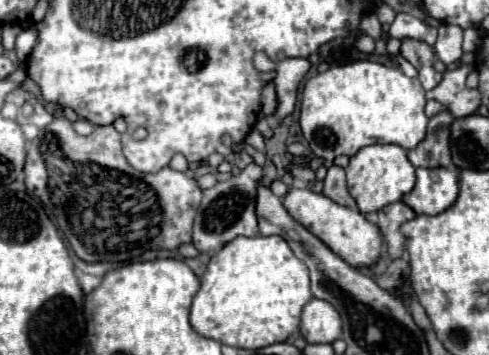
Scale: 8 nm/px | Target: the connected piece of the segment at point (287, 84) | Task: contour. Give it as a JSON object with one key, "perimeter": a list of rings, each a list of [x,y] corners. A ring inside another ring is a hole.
{"perimeter":[[[292,57],[276,63],[276,79],[274,79],[278,93],[278,109],[274,113],[276,121],[280,121],[282,117],[294,111],[298,85],[308,73],[308,69],[310,69],[310,61],[306,57]]]}

